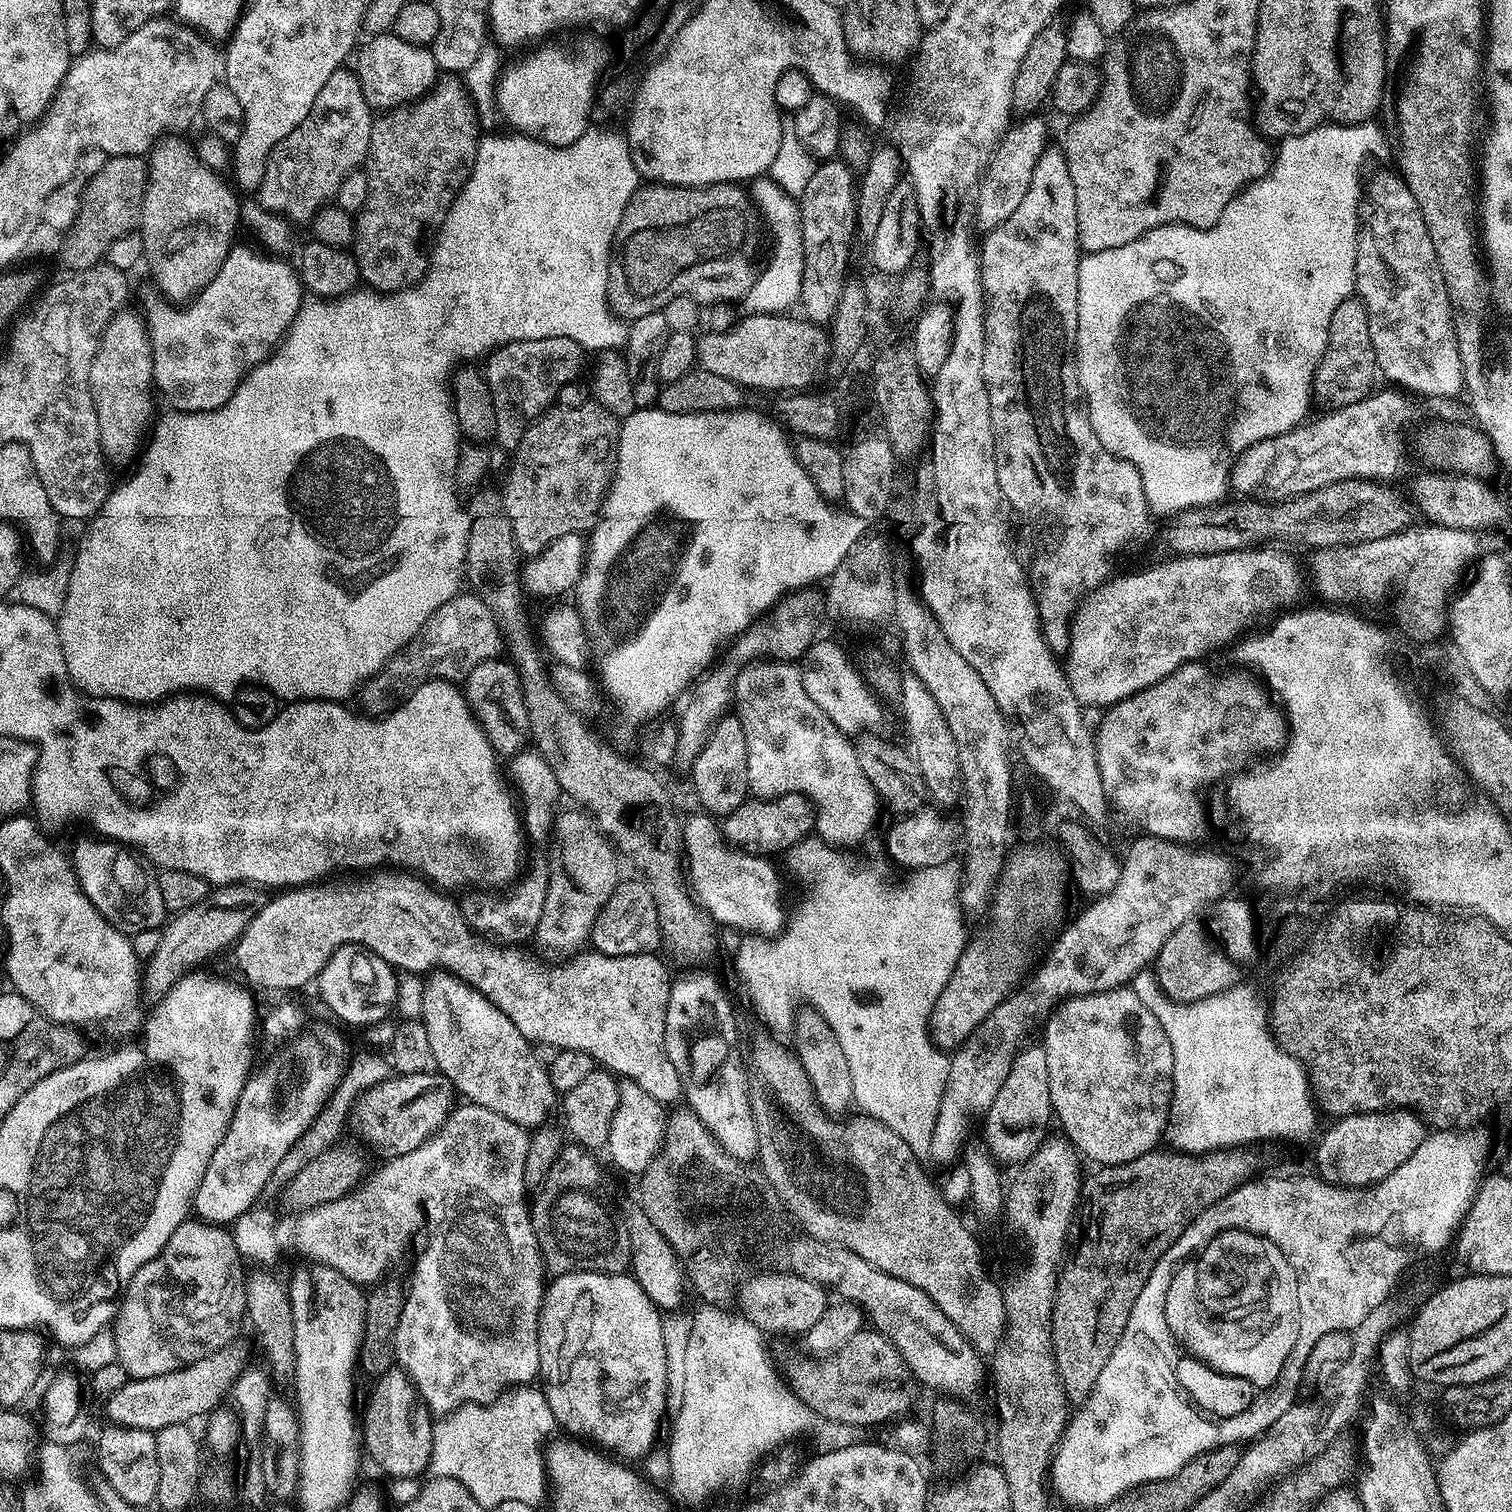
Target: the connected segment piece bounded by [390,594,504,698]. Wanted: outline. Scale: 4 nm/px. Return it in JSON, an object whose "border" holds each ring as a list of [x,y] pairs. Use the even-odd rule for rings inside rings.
{"border":[[[458,594],[450,602],[438,606],[438,610],[430,614],[420,633],[392,657],[390,672],[392,668],[394,695],[407,698],[418,685],[428,680],[459,681],[467,677],[474,666],[493,659],[499,653],[496,651],[504,644],[500,637],[501,621],[478,595],[464,595]]]}

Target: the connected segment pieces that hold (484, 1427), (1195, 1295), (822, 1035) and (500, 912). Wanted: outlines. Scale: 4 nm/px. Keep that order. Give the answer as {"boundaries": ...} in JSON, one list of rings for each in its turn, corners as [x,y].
{"boundaries":[[[[530,1386],[527,1392],[516,1390],[514,1395],[504,1393],[508,1400],[504,1404],[492,1401],[496,1408],[488,1412],[488,1404],[463,1404],[464,1412],[456,1412],[456,1420],[444,1428],[441,1419],[432,1426],[432,1447],[436,1450],[436,1460],[428,1463],[427,1475],[432,1478],[448,1478],[457,1480],[482,1506],[490,1510],[494,1506],[502,1506],[502,1502],[526,1502],[543,1505],[544,1480],[546,1484],[546,1445],[548,1435],[557,1431],[558,1425],[550,1410],[548,1400],[539,1387]]],[[[1224,1231],[1216,1235],[1203,1251],[1197,1253],[1196,1257],[1193,1257],[1190,1261],[1185,1261],[1181,1265],[1179,1271],[1171,1280],[1170,1290],[1167,1291],[1166,1296],[1166,1322],[1174,1334],[1177,1334],[1182,1340],[1184,1338],[1189,1348],[1187,1351],[1216,1371],[1248,1380],[1258,1390],[1273,1386],[1278,1374],[1281,1373],[1282,1366],[1289,1363],[1292,1350],[1300,1338],[1302,1331],[1300,1323],[1302,1323],[1303,1318],[1298,1306],[1297,1274],[1293,1267],[1290,1266],[1289,1260],[1278,1250],[1278,1246],[1270,1242],[1269,1239],[1264,1239],[1260,1235],[1250,1234],[1246,1231]]],[[[804,1006],[796,1016],[796,1044],[794,1051],[799,1056],[806,1074],[810,1078],[810,1086],[816,1095],[816,1101],[822,1106],[827,1116],[844,1118],[854,1108],[853,1079],[850,1078],[849,1063],[846,1062],[845,1051],[835,1038],[834,1030],[813,1008]]],[[[540,866],[532,873],[525,875],[511,889],[512,896],[508,894],[468,894],[465,900],[459,901],[460,913],[464,916],[464,921],[472,928],[472,931],[501,945],[501,946],[520,946],[523,940],[531,941],[538,930],[538,918],[542,918],[542,905],[546,902],[546,886],[548,885],[548,869]]]]}

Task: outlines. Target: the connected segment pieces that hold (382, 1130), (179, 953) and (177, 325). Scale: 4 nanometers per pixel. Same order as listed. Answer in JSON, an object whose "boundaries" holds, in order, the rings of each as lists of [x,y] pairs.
{"boundaries":[[[[437,1070],[430,1074],[406,1074],[405,1076],[393,1074],[364,1093],[355,1103],[354,1108],[356,1108],[356,1116],[360,1119],[361,1126],[368,1131],[369,1136],[382,1147],[390,1148],[391,1153],[399,1154],[418,1150],[418,1146],[422,1146],[422,1142],[426,1142],[435,1132],[440,1131],[457,1103],[456,1087],[450,1082],[450,1078],[446,1078]]],[[[226,884],[209,891],[205,900],[198,906],[190,906],[190,910],[175,913],[163,925],[162,942],[158,942],[158,950],[143,965],[143,989],[153,992],[156,998],[178,983],[199,960],[206,960],[216,955],[223,948],[231,949],[243,936],[246,926],[254,918],[254,914],[264,905],[266,896],[261,889],[251,884]]],[[[237,243],[229,249],[216,276],[189,300],[192,301],[185,308],[168,308],[158,293],[148,292],[144,296],[142,319],[148,326],[152,347],[152,384],[177,412],[213,412],[234,398],[240,381],[267,360],[287,336],[301,304],[305,303],[306,289],[293,265],[291,268],[276,256],[263,256]]]]}

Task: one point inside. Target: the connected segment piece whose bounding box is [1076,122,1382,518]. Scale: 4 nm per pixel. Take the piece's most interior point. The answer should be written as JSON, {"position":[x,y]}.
{"position":[1193,344]}

